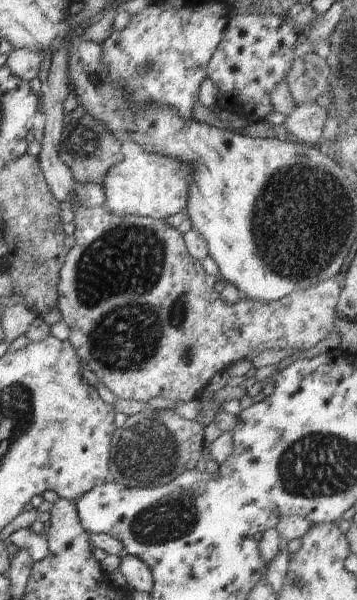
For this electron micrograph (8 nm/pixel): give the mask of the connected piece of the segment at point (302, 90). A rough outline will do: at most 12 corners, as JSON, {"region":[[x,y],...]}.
{"region":[[317,52],[294,59],[287,87],[296,104],[328,95],[331,67]]}

